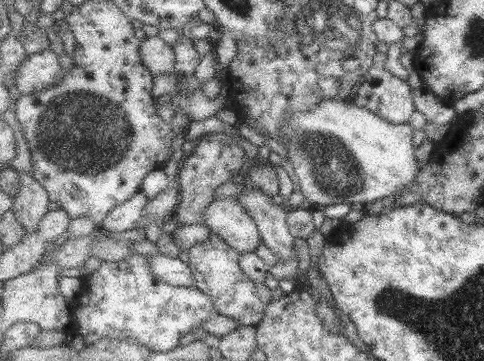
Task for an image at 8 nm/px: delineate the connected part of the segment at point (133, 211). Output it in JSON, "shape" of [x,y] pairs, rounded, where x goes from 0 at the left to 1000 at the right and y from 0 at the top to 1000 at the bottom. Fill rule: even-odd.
{"shape":[[[293,532],[283,535],[275,548],[233,576],[207,634],[217,637],[217,643],[275,637],[279,620],[293,604],[304,565],[308,565],[304,543]]]}

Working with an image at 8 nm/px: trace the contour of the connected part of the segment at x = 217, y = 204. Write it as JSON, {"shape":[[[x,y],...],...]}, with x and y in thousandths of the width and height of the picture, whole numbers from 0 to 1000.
{"shape":[[[488,546],[444,551],[428,571],[419,604],[440,648],[465,665],[471,681],[500,704],[527,701],[535,676],[543,676],[537,634],[510,579]]]}

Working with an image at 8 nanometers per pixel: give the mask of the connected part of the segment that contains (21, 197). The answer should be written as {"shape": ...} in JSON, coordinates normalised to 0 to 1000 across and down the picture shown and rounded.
{"shape":[[[43,476],[43,515],[27,537],[35,604],[56,632],[56,648],[76,643],[81,620],[105,582],[107,554],[99,524],[91,518],[66,476]]]}

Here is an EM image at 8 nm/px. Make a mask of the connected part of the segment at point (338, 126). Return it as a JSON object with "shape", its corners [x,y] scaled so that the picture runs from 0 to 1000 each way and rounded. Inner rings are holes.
{"shape":[[[678,271],[645,310],[607,319],[581,360],[585,407],[605,452],[620,529],[640,562],[767,562],[837,526],[870,476],[853,404],[855,355],[812,343],[775,310]]]}

